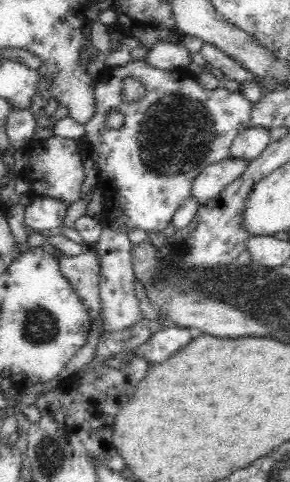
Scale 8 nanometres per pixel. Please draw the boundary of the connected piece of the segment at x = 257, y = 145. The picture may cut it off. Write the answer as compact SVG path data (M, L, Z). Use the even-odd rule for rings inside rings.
M250 127L243 133L239 133L233 141L229 159L243 159L246 163L251 163L259 155L262 155L266 147L272 142L269 138L270 131L263 127Z

